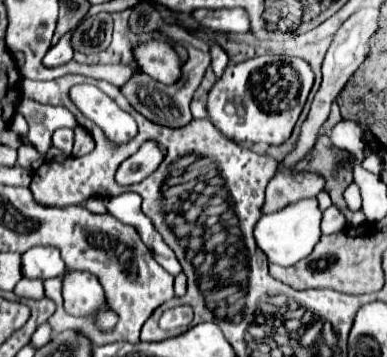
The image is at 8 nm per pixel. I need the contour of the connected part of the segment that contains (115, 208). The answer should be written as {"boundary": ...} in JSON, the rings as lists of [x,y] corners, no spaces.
{"boundary":[[[122,192],[118,196],[110,196],[110,198],[104,198],[104,204],[108,208],[108,212],[118,218],[120,222],[132,226],[138,236],[142,238],[142,242],[152,250],[154,258],[158,264],[162,264],[164,270],[168,270],[172,276],[180,274],[182,268],[180,268],[180,262],[176,260],[174,252],[170,250],[170,246],[162,240],[162,236],[154,230],[150,218],[140,210],[140,194],[136,192]]]}

